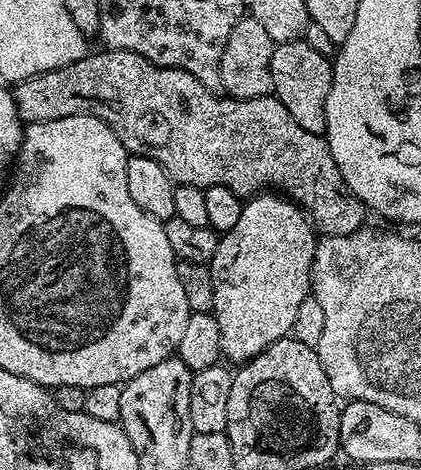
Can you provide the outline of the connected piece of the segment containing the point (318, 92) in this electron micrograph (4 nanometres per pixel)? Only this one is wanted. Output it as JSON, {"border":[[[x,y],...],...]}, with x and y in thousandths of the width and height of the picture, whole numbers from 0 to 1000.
{"border":[[[722,83],[672,91],[651,102],[644,117],[646,204],[682,228],[691,253],[720,270],[720,279],[770,285],[777,262],[777,202],[791,174],[791,134],[781,121],[758,117]]]}

